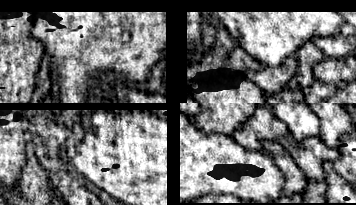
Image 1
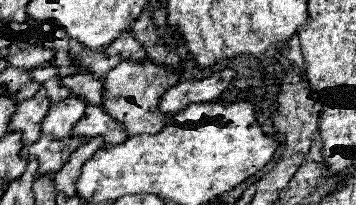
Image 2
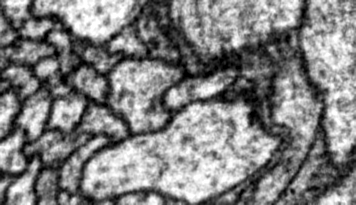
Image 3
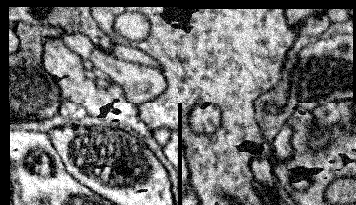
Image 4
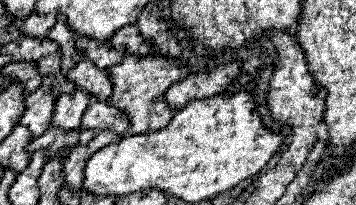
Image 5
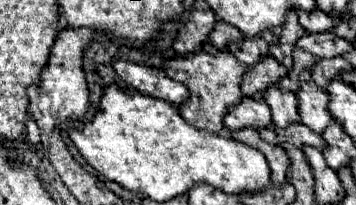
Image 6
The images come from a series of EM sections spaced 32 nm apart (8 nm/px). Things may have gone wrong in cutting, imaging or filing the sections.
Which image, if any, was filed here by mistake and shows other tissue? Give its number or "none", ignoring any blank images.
4

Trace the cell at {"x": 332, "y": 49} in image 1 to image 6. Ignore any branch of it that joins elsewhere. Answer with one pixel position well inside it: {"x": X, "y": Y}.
{"x": 316, "y": 21}

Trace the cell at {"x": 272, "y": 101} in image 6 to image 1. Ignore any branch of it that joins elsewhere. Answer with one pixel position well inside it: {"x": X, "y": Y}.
{"x": 301, "y": 123}

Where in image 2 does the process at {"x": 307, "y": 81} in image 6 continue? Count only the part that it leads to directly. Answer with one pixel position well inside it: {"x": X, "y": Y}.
{"x": 28, "y": 120}

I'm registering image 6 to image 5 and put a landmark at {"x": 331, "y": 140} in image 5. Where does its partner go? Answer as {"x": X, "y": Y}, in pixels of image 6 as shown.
{"x": 24, "y": 140}

